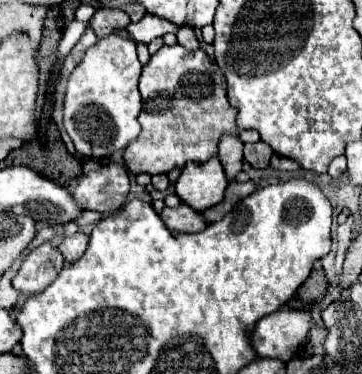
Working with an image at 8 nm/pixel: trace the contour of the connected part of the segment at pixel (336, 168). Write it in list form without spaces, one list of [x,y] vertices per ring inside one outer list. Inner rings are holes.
[[[338,156],[330,162],[330,168],[328,168],[328,174],[332,178],[340,178],[342,174],[346,172],[346,156]]]

